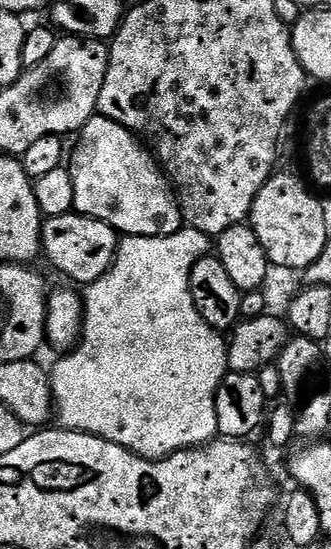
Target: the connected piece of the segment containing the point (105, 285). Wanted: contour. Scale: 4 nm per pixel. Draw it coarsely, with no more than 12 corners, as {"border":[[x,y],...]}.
{"border":[[190,229],[132,235],[50,368],[58,426],[163,459],[216,438],[224,340]]}

